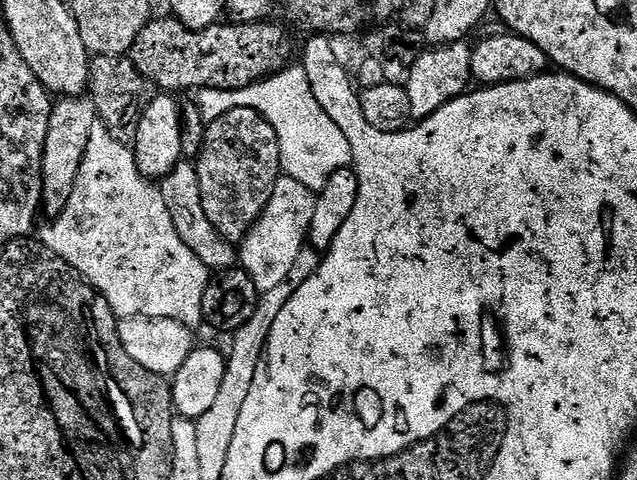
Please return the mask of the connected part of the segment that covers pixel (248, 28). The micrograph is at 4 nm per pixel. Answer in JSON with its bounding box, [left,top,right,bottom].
[130,16,292,94]

